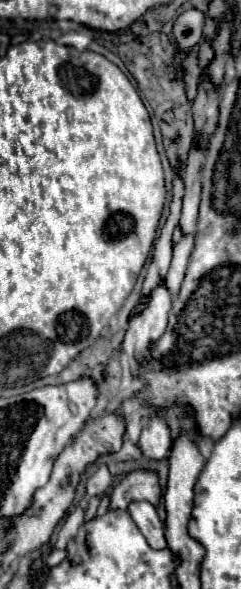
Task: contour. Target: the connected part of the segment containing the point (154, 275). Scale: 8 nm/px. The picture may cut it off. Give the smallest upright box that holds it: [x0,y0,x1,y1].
[143,171,183,295]

